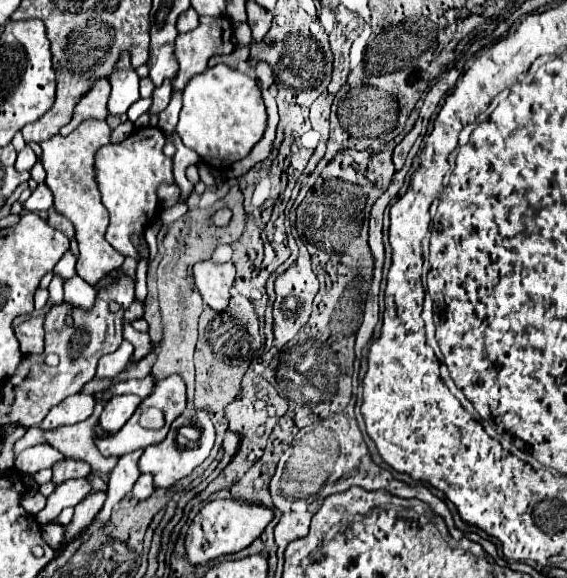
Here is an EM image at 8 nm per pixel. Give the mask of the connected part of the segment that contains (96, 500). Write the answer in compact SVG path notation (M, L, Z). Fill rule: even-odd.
M94 491L90 493L86 499L82 499L76 507L74 507L74 519L72 523L66 527L66 539L64 543L68 543L70 539L78 537L80 531L84 531L92 521L94 521L94 515L102 509L102 503L104 503L104 491Z

